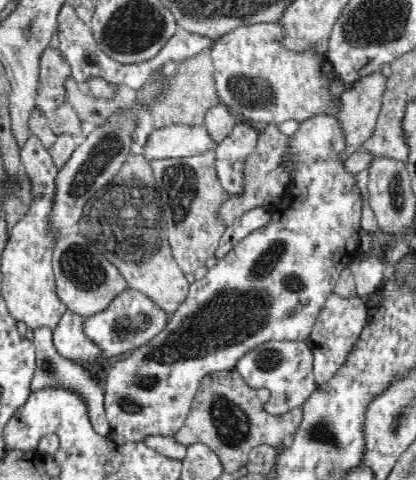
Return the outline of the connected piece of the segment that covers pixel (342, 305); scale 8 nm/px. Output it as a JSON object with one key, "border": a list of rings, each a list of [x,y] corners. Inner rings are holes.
{"border":[[[331,293],[321,308],[316,323],[307,340],[314,356],[314,379],[316,386],[329,384],[329,380],[337,374],[341,364],[347,360],[347,354],[351,352],[353,344],[357,342],[365,320],[367,320],[367,308],[361,299],[357,297],[343,298],[336,293]]]}

